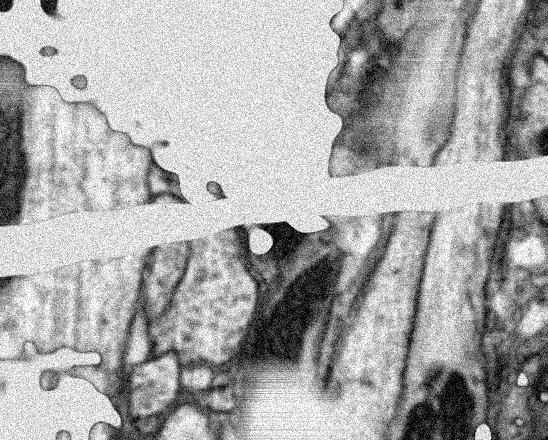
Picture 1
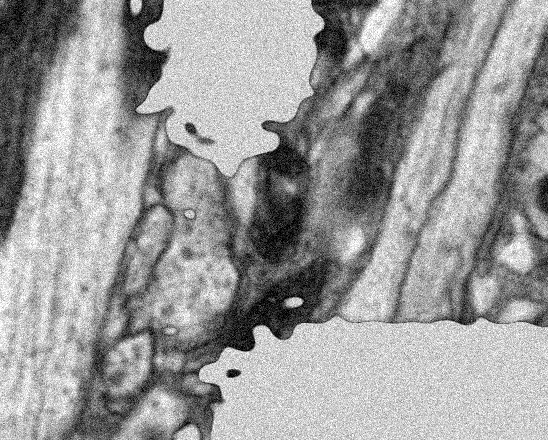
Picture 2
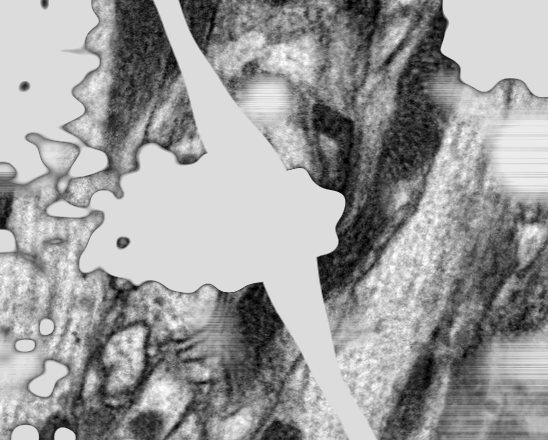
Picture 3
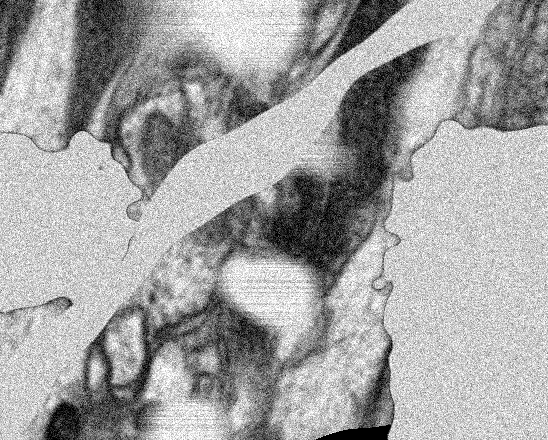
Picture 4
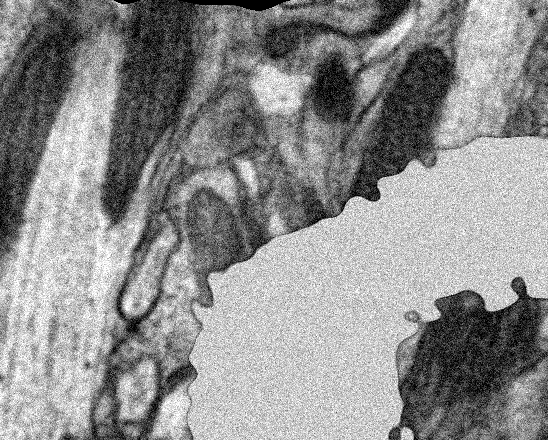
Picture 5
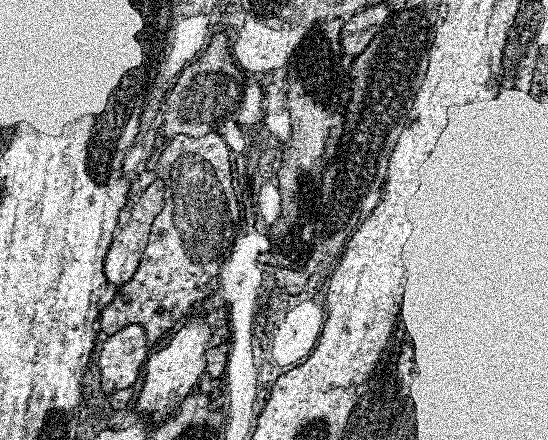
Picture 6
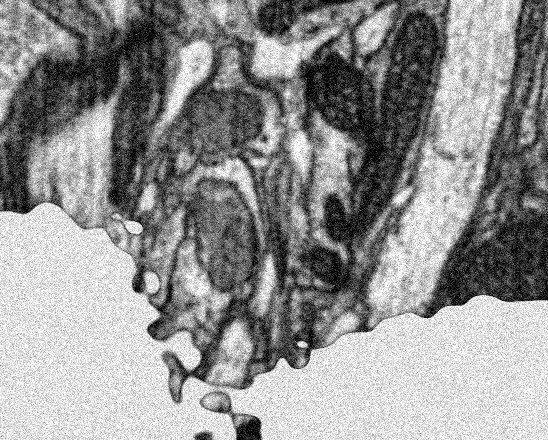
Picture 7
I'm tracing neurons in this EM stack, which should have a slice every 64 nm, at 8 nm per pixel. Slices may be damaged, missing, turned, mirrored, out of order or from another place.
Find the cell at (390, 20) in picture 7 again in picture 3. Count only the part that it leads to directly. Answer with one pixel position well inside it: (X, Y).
(394, 34)

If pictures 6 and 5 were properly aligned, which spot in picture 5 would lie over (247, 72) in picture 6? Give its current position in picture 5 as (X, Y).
(265, 113)

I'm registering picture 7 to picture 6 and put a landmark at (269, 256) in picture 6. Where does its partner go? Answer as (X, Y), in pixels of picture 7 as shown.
(296, 270)

